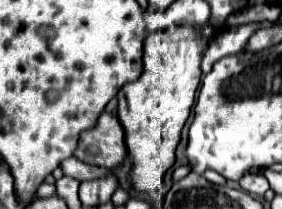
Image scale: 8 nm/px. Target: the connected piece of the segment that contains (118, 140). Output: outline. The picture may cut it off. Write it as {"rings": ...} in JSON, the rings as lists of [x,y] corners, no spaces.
{"rings":[[[102,113],[96,121],[96,127],[80,135],[80,143],[74,151],[74,157],[80,161],[106,169],[120,165],[126,155],[128,151],[124,143],[124,129],[120,121],[110,113]]]}

